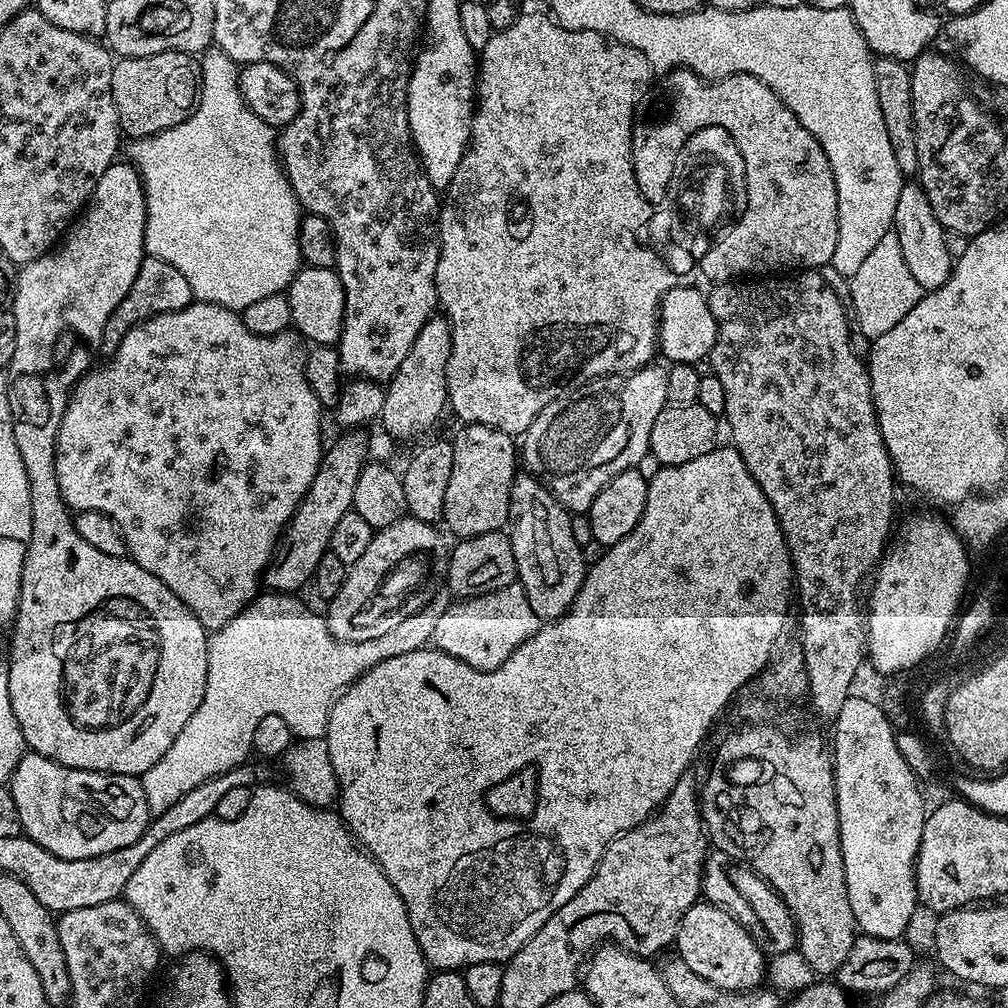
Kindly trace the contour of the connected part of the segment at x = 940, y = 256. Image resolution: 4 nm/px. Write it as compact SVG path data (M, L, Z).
M905 182L902 186L892 227L898 238L898 246L902 246L902 259L910 269L914 282L918 282L924 292L941 288L950 278L954 261L950 250L946 250L945 230L938 222L938 214L934 214L934 206L930 206L930 198L926 198L926 190L918 182Z

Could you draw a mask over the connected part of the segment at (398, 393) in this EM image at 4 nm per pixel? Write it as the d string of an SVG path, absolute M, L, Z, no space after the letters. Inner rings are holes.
M433 316L422 326L418 332L414 344L406 357L403 358L401 366L387 381L385 387L385 398L383 409L380 411L379 421L385 430L394 438L406 440L414 438L428 431L438 420L440 414L445 412L448 398L448 366L450 350L452 349L452 328L447 319L442 316Z

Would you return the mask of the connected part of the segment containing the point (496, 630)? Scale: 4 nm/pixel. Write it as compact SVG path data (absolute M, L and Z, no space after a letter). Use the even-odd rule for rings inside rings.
M517 582L490 594L449 603L446 614L442 614L438 626L434 626L432 644L478 670L489 672L502 666L513 650L538 631L541 623L530 607L526 590Z

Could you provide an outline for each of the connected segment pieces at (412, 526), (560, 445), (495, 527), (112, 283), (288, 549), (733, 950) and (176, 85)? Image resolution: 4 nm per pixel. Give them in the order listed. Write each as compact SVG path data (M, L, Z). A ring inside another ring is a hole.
M405 515L404 519L394 522L390 526L379 529L373 535L370 546L362 553L362 558L354 562L346 574L346 582L342 582L342 590L334 599L327 601L326 619L330 634L342 642L370 642L372 640L372 590L378 584L380 576L404 554L422 548L422 546L436 546L436 538L442 541L442 546L450 546L445 533L435 524L427 524L415 520L413 516Z
M653 362L632 372L614 372L611 376L600 376L581 384L571 394L565 394L550 402L534 418L522 436L522 460L529 464L537 480L541 480L549 492L556 497L558 504L563 504L569 513L587 513L594 498L622 470L637 467L643 456L649 455L648 443L650 430L654 430L654 418L662 414L668 404L666 394L667 371Z
M464 424L461 432L454 436L454 467L450 469L450 482L446 486L446 506L444 507L443 523L448 524L447 531L453 532L453 537L463 538L490 534L501 531L507 525L510 510L510 490L514 478L518 474L518 444L513 437L502 430L491 428L485 424Z
M114 162L98 178L98 186L94 186L94 194L89 198L86 207L80 215L71 221L70 227L52 251L39 256L34 262L23 265L15 273L16 293L12 299L10 311L14 314L14 322L18 322L18 338L14 338L14 358L6 369L8 373L8 393L10 394L10 414L14 422L14 443L18 446L18 454L22 454L22 462L26 466L26 482L30 482L30 518L32 519L32 533L26 541L28 553L22 568L22 590L16 611L16 619L11 625L12 653L6 657L8 677L10 678L10 706L14 706L14 718L18 718L18 726L22 730L25 745L31 751L42 754L62 766L70 766L74 770L90 770L91 772L109 772L119 776L143 777L146 770L150 770L160 761L162 754L170 750L174 738L190 722L190 714L200 708L200 703L206 690L206 674L208 673L208 637L209 633L194 618L194 614L150 570L142 570L128 556L111 556L102 554L102 550L94 550L90 542L85 542L72 524L73 513L64 503L62 494L58 490L58 474L56 473L56 439L62 422L62 414L68 405L68 396L72 388L85 372L93 367L92 359L102 348L104 327L114 314L118 302L126 298L134 278L138 276L138 266L142 266L144 257L144 231L146 230L146 198L144 184L140 181L140 174L131 162Z
M344 430L333 444L329 443L320 458L318 474L310 482L310 490L296 508L292 521L284 529L276 551L265 568L262 584L276 594L296 594L299 588L311 581L322 554L330 551L334 529L342 514L352 511L354 486L358 486L358 474L362 474L368 456L368 436L364 430Z
M697 902L693 908L686 910L686 914L678 926L674 948L684 959L686 966L690 966L690 970L694 970L694 974L706 978L706 982L714 982L714 986L722 986L722 990L751 992L753 988L759 988L765 983L766 957L764 951L758 947L755 938L729 912L713 904Z
M163 52L153 56L129 56L115 61L112 93L125 137L153 136L178 126L196 109L200 98L200 61L190 52Z

